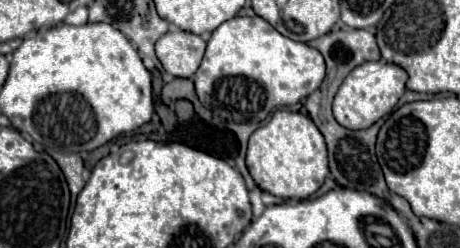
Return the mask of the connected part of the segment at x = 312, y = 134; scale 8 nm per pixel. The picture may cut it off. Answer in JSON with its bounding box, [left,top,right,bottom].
[246,110,328,200]

